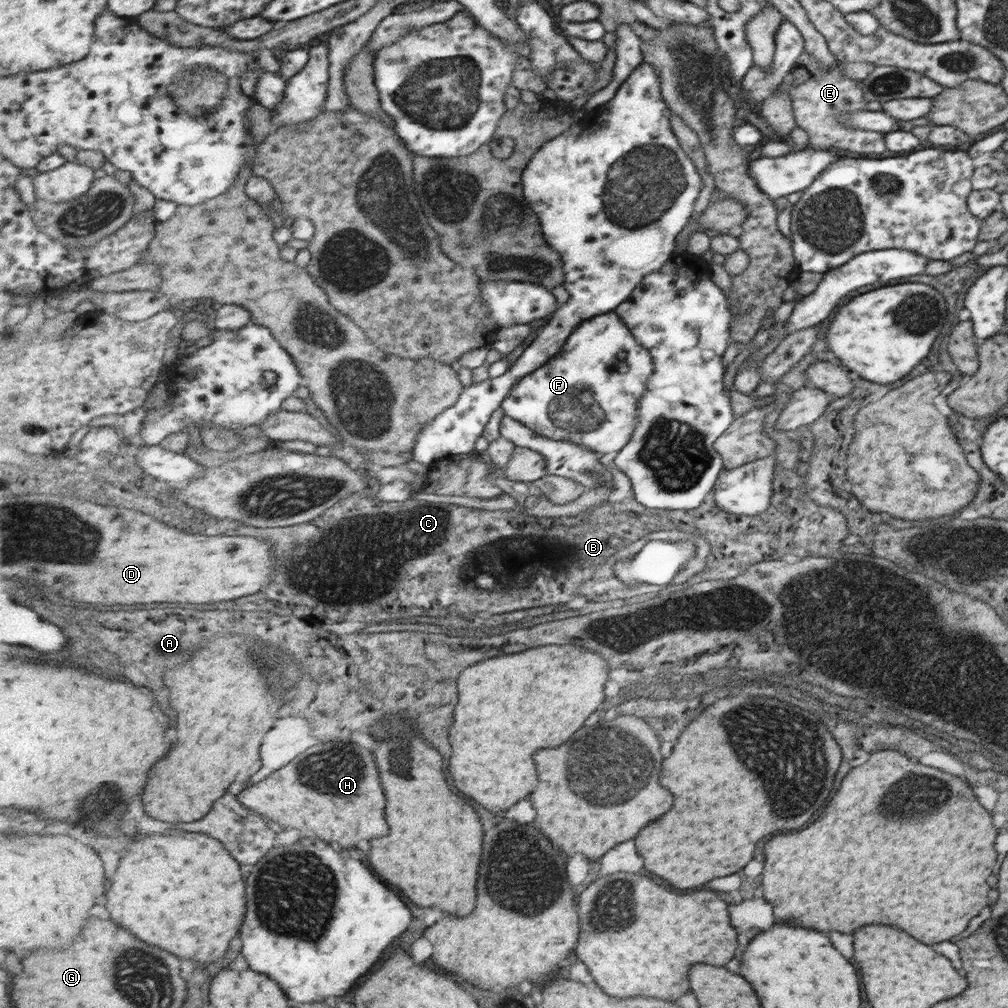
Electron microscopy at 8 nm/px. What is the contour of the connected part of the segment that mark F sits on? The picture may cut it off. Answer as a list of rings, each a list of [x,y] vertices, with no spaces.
[[[612,310],[583,321],[566,345],[562,346],[559,354],[511,389],[502,402],[502,408],[505,414],[525,423],[525,426],[531,427],[531,430],[545,438],[573,442],[610,458],[630,444],[640,421],[640,400],[646,394],[648,382],[654,372],[655,363],[650,350],[635,338],[630,327]]]

